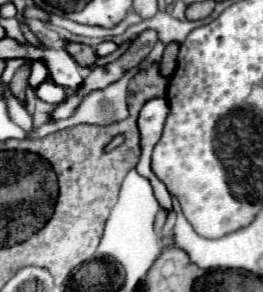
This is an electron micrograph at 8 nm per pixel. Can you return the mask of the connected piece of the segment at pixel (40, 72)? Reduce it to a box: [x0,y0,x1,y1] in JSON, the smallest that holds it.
[29,61,49,87]

